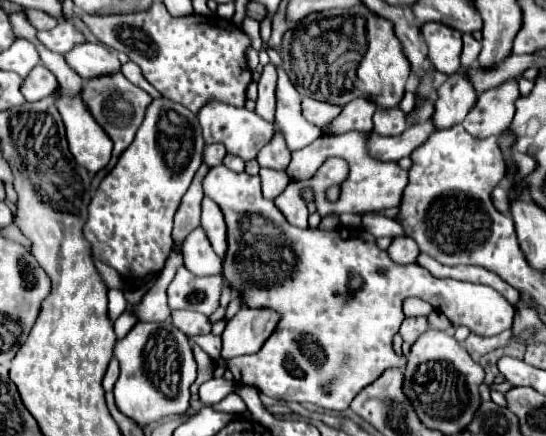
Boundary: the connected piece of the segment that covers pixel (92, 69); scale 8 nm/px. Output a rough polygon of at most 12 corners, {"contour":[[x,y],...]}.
{"contour":[[78,43],[64,59],[82,79],[120,69],[100,43]]}

